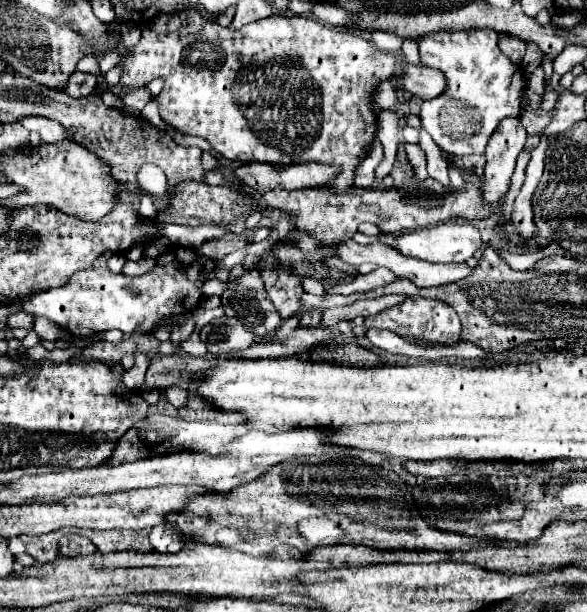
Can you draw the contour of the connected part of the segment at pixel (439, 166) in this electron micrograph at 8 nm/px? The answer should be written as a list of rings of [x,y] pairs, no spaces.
[[[409,115],[407,123],[421,131],[419,147],[421,147],[421,149],[425,151],[425,155],[427,155],[427,171],[429,171],[429,177],[433,177],[435,181],[439,181],[445,193],[453,195],[453,193],[455,193],[455,189],[453,189],[453,185],[451,185],[451,181],[449,181],[447,163],[441,159],[441,149],[435,145],[435,141],[431,139],[431,135],[419,127],[419,117],[417,117],[417,115]]]

